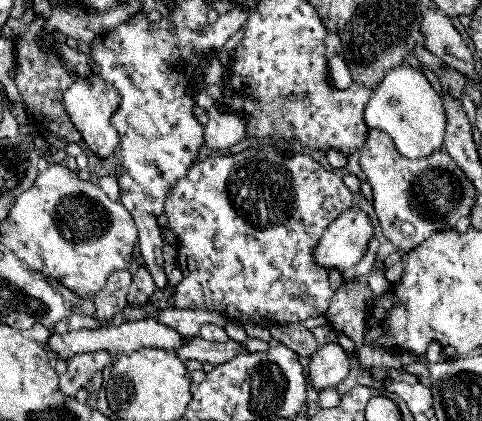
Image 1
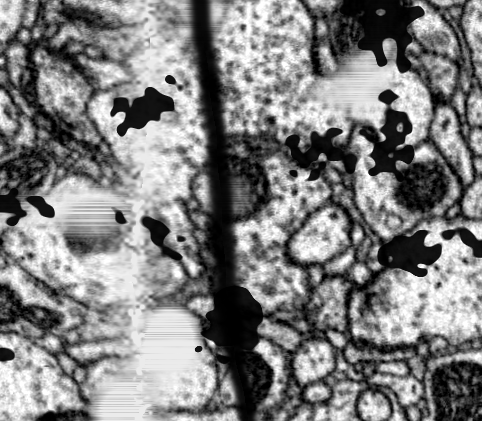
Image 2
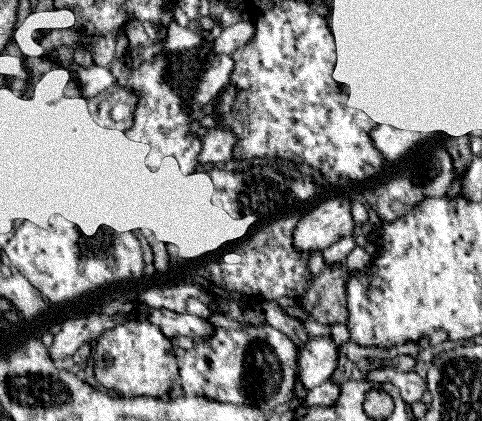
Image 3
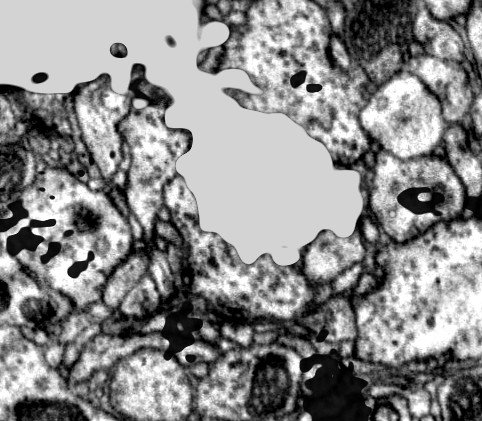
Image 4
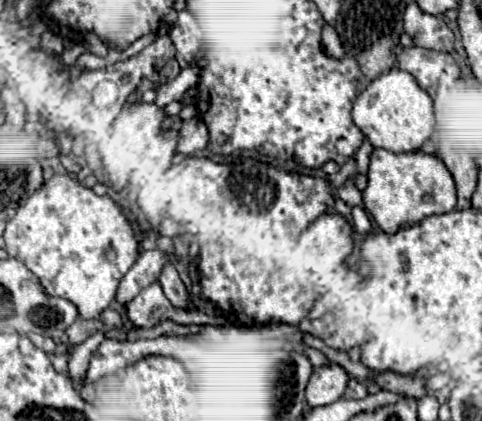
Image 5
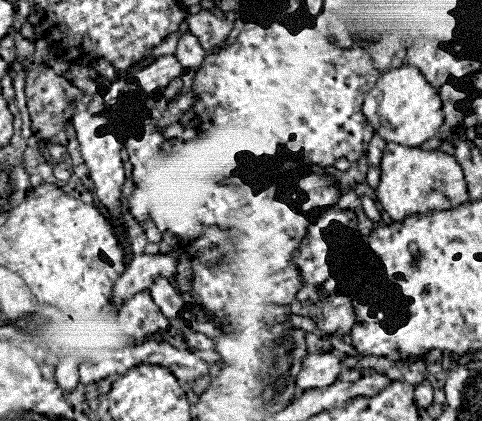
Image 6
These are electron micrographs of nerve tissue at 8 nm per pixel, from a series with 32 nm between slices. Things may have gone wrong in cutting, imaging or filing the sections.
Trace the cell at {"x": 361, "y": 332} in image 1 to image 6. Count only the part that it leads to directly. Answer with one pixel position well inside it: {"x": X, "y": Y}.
{"x": 336, "y": 311}

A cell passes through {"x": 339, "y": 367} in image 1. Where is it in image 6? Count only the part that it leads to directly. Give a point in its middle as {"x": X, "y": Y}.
{"x": 321, "y": 368}

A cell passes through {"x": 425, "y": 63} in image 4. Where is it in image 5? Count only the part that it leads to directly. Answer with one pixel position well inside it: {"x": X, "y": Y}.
{"x": 436, "y": 72}

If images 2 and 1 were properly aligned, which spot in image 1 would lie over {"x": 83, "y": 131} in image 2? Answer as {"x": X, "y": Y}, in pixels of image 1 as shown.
{"x": 61, "y": 124}

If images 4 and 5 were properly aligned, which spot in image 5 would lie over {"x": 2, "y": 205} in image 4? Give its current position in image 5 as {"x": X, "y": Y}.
{"x": 10, "y": 211}

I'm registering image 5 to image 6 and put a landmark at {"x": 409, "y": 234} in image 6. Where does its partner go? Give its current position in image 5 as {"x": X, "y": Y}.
{"x": 398, "y": 241}

